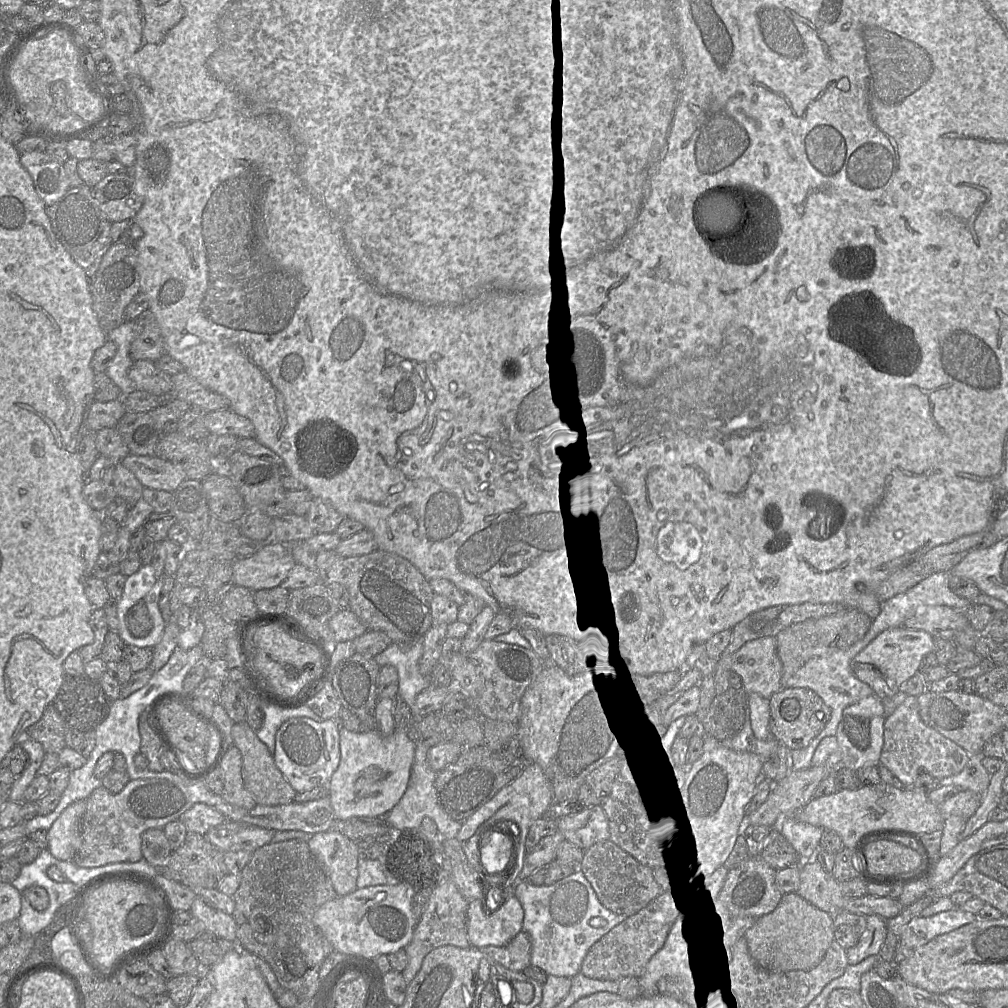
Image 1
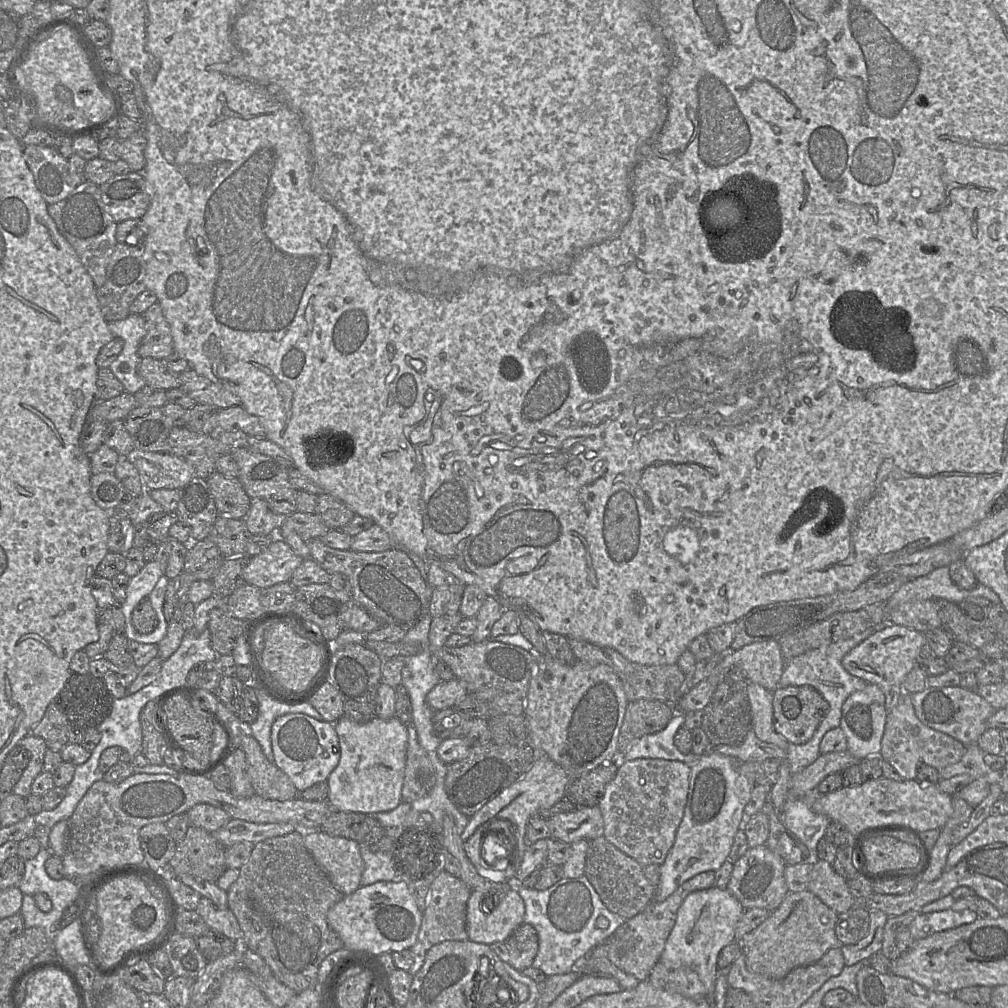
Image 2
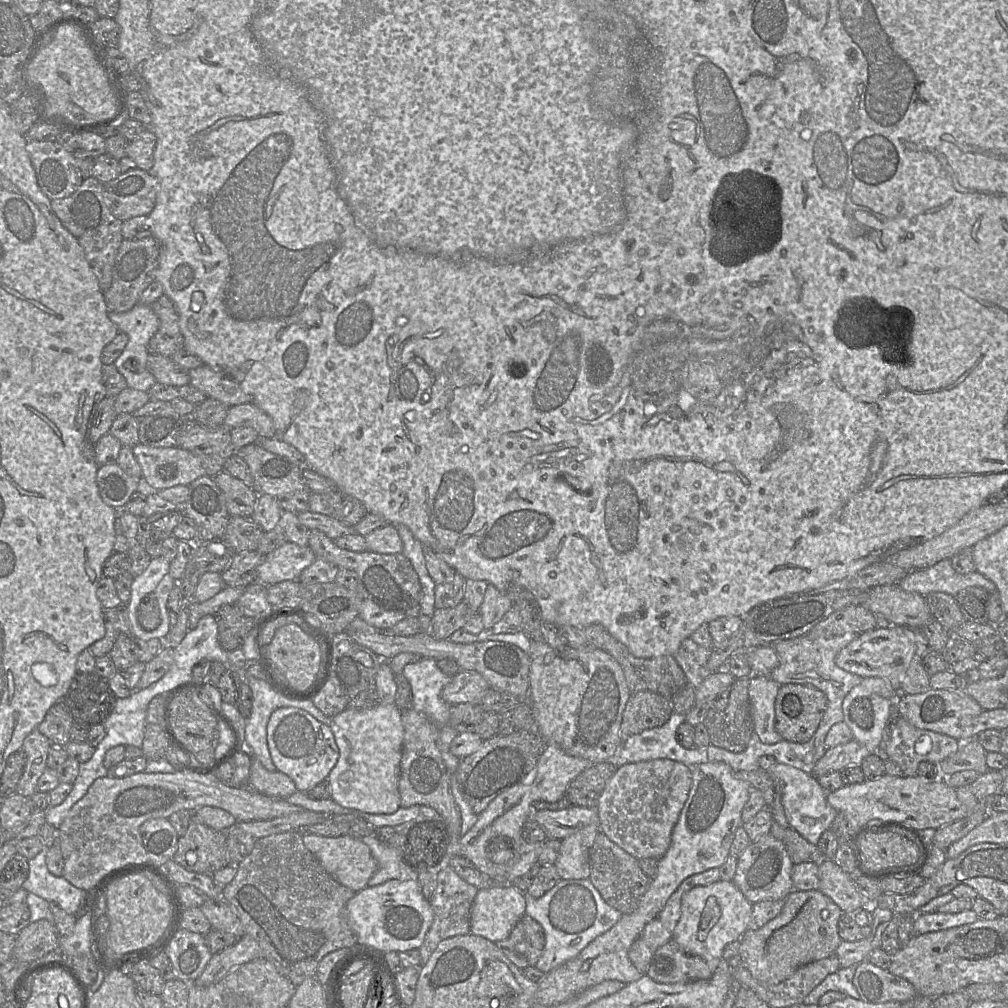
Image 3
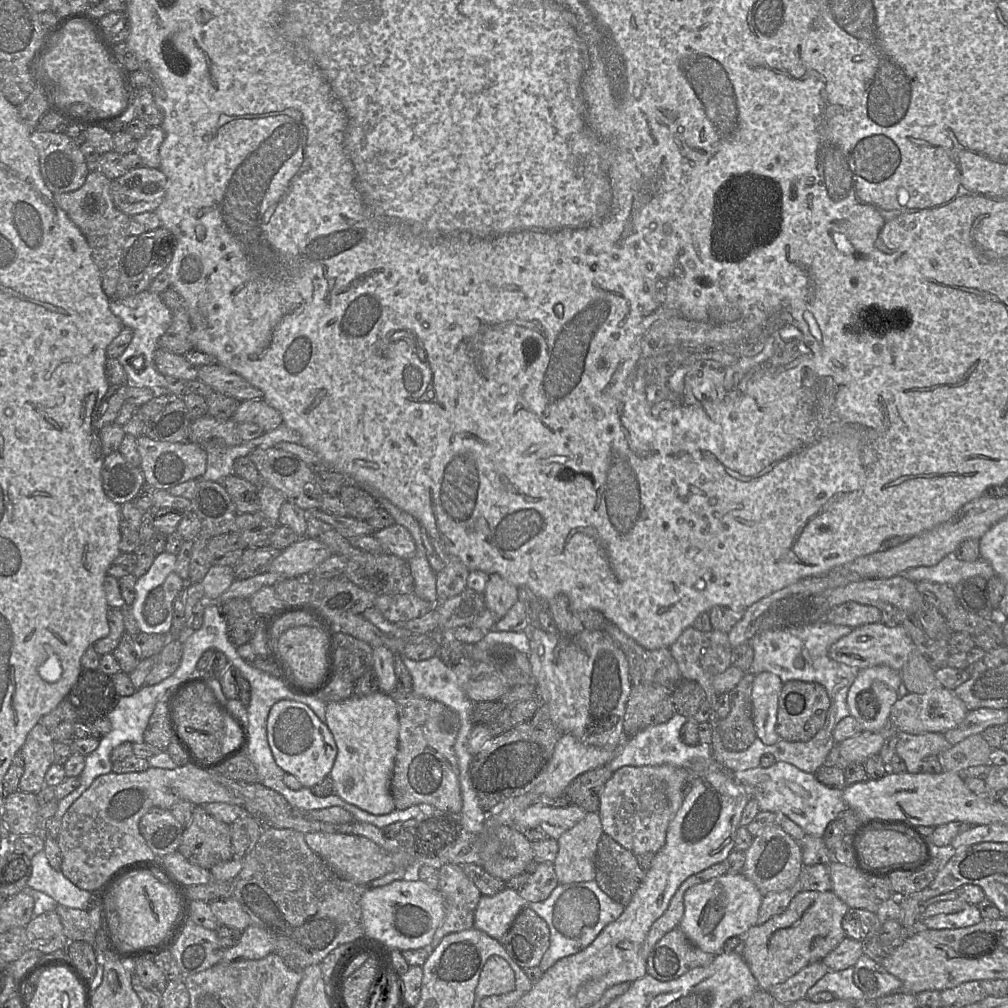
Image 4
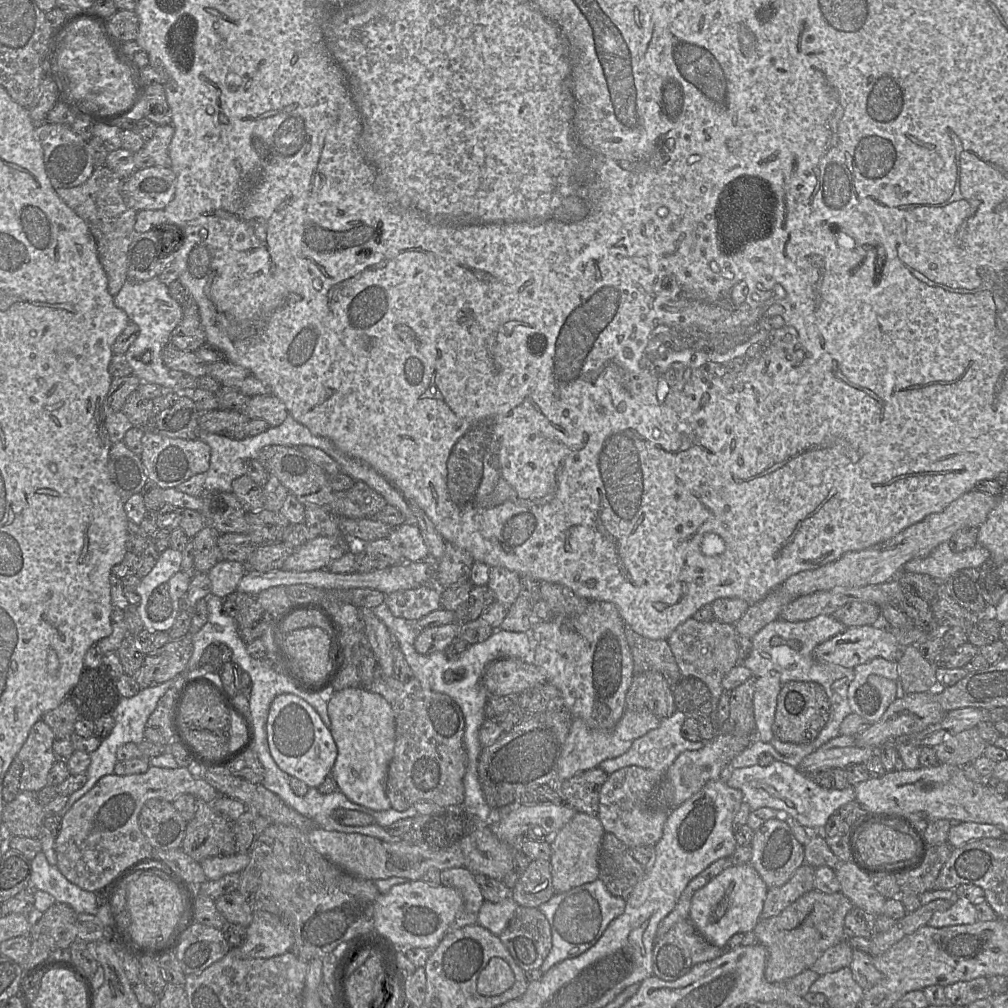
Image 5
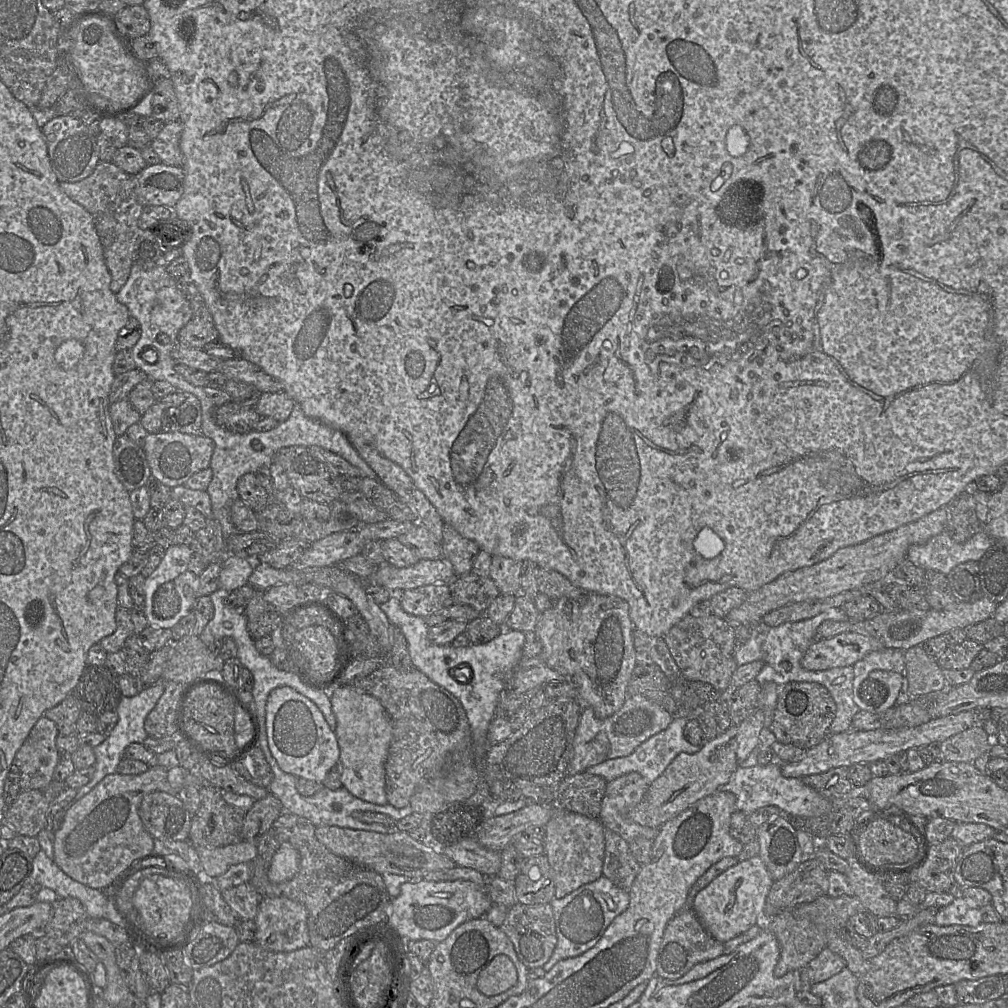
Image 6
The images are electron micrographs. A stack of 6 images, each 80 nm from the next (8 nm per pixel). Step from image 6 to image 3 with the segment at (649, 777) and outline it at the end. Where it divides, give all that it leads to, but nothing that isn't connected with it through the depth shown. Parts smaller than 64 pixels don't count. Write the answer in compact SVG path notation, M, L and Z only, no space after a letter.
M673 712L664 725L629 737L608 762L617 767L654 759L670 759L689 767L708 762L707 748L686 749L678 743L676 730L684 722L684 714Z

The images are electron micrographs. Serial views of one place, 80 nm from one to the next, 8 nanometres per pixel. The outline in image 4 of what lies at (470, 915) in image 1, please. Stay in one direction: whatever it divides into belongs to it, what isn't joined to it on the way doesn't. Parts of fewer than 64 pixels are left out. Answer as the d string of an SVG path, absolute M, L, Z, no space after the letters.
M505 887L492 896L482 895L474 913L474 928L499 940L526 906L527 902L512 888Z

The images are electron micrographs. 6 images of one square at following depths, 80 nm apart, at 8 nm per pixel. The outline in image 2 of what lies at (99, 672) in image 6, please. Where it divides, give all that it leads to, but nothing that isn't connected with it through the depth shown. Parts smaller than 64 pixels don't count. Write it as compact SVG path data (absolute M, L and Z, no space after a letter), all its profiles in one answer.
M71 672L70 678L53 701L60 705L70 725L92 729L98 728L110 715L115 699L104 677Z

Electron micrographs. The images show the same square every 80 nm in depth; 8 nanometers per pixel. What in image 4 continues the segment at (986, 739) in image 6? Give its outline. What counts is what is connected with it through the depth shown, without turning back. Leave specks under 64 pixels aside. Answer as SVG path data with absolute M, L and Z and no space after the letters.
M974 734L938 755L943 771L959 773L970 766L990 764L993 748L981 734Z

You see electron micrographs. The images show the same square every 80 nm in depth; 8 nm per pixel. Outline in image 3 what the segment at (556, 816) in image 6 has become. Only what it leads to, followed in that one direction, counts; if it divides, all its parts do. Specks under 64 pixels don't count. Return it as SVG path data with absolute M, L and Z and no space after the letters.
M591 824L561 840L559 854L553 864L561 879L589 878L589 851L599 832L599 825Z

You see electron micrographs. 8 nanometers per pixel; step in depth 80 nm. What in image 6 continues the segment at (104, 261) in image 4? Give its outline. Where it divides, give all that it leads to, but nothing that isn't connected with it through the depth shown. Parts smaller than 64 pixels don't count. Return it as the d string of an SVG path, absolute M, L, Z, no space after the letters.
M99 162L87 178L74 183L59 182L59 185L63 193L91 214L111 275L110 289L117 294L128 280L135 244L141 234L139 218L144 207L136 195L135 175L127 174L112 162Z

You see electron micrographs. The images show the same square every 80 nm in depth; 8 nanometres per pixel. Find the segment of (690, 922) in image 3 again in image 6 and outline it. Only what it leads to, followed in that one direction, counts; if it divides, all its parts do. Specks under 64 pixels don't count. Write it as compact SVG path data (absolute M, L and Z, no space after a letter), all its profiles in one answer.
M754 856L730 867L700 890L694 898L693 910L704 928L716 940L725 943L765 920L763 911L773 883L761 858Z

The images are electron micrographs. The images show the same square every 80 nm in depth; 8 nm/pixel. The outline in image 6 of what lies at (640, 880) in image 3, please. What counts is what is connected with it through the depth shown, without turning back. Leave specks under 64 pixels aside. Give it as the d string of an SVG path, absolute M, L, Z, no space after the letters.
M607 828L604 829L604 844L602 875L617 887L629 892L641 864L631 854L628 843Z

